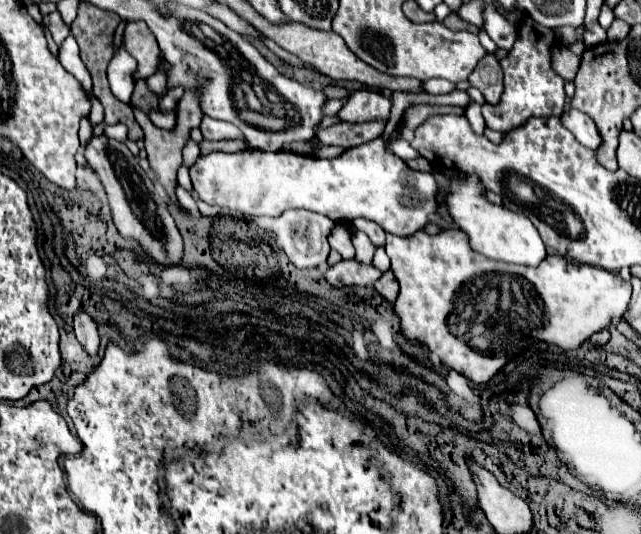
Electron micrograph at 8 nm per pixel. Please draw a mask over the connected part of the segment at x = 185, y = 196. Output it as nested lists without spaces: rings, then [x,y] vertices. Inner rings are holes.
[[[177,185],[176,187],[176,196],[180,202],[180,204],[190,212],[190,214],[196,218],[201,218],[203,215],[200,213],[198,208],[196,207],[196,203],[194,200],[192,200],[192,196],[190,196],[190,193],[188,193],[184,188],[182,188],[180,185]]]

